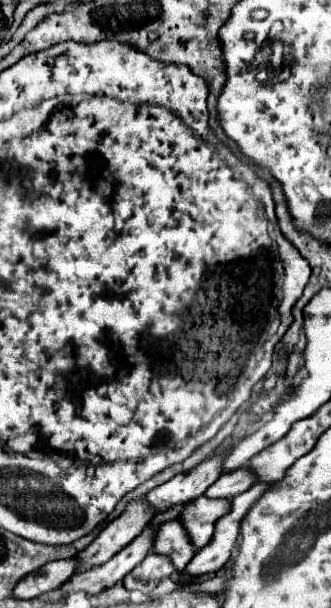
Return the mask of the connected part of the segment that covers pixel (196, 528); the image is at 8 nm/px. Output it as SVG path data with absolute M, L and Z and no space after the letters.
M200 496L196 502L184 508L180 520L196 548L204 548L206 544L210 544L214 536L214 524L228 512L228 508L232 508L230 500L210 500L208 496Z

